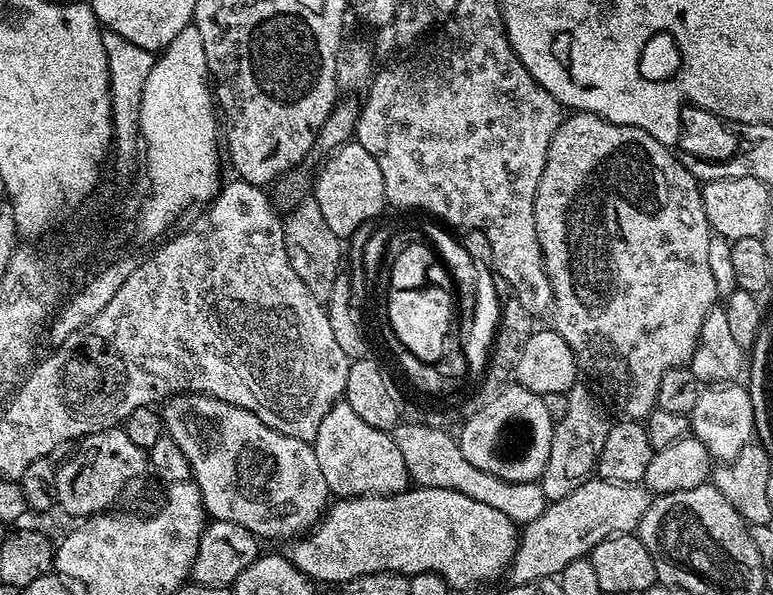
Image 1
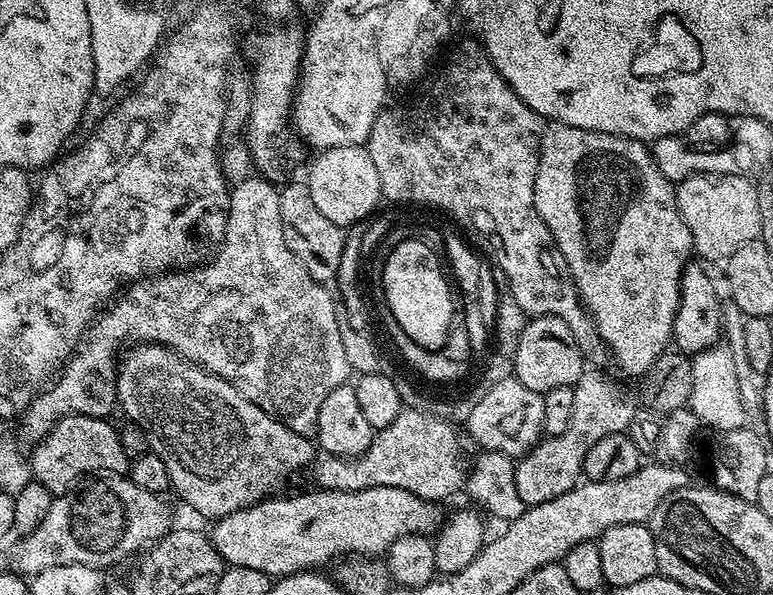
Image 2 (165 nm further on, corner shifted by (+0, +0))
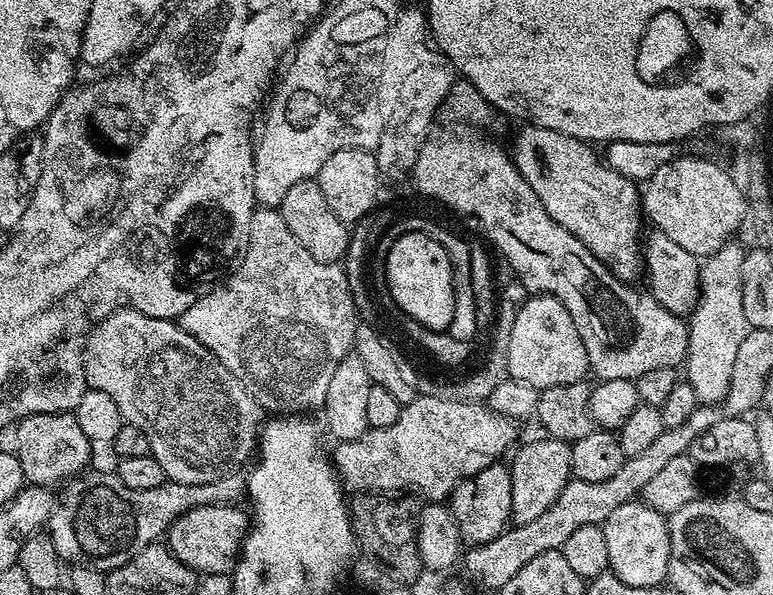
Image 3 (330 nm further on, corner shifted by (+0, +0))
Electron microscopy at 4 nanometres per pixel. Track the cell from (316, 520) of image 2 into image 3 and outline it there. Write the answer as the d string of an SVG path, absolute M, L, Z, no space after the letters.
M227 504L200 505L189 509L169 525L166 533L168 549L198 574L227 573L237 563L240 546L250 527L249 517L244 517L238 509Z

